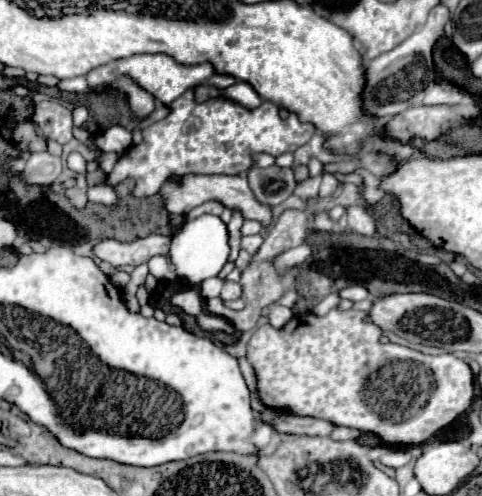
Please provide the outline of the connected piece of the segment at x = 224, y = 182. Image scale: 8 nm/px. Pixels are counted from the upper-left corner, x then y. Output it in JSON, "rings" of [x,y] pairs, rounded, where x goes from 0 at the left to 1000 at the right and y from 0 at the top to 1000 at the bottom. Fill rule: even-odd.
{"rings":[[[494,351],[494,355],[378,355],[378,367],[344,367],[332,383],[349,427],[357,431],[390,431],[398,419],[432,407],[432,403],[448,403],[456,411],[465,411],[477,423],[494,423],[502,427],[506,444],[535,444],[544,456],[560,456],[564,452],[564,415],[544,411],[531,403],[531,395],[523,391],[510,355]]]}

